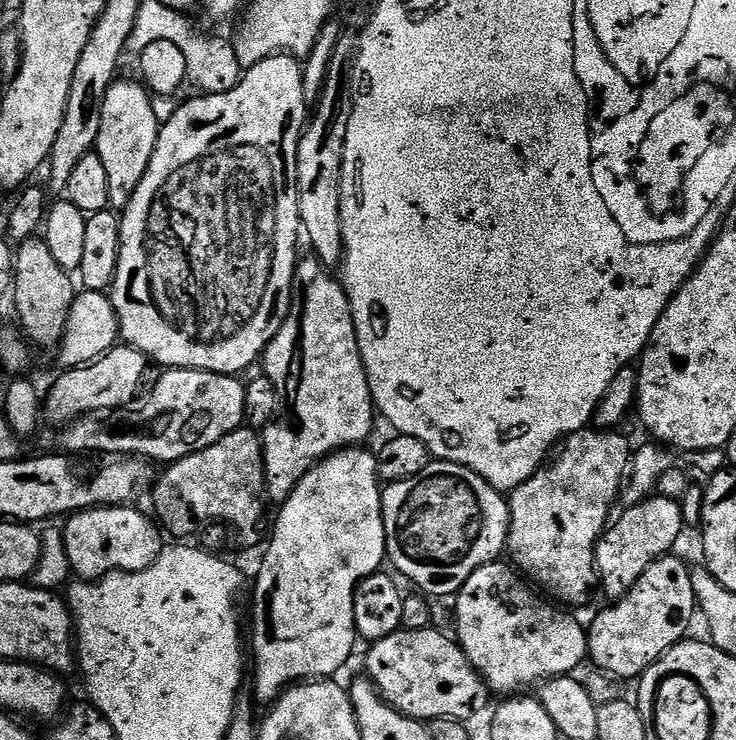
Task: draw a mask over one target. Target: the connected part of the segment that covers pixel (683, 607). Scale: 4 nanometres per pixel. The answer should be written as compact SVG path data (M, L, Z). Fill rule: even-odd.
M673 554L660 557L645 572L638 582L625 596L609 603L609 608L604 608L592 620L592 625L587 625L588 655L591 663L602 670L610 670L610 674L618 674L625 678L639 678L666 650L685 639L686 626L690 625L690 618L698 609L694 582L692 581L692 568L679 560Z

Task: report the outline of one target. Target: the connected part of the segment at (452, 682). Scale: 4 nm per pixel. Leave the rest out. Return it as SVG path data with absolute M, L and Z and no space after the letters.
M429 626L422 630L404 628L390 634L386 638L375 641L368 652L367 679L371 680L380 692L381 698L391 708L396 708L412 720L431 722L434 720L463 720L471 721L488 704L490 689L484 679L474 670L474 666L466 658L459 643L451 635L439 632L436 626Z

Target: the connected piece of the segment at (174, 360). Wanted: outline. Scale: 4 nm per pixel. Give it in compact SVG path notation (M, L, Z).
M277 54L268 56L262 62L258 62L254 67L247 69L241 75L240 85L234 90L230 90L226 94L196 94L193 100L188 100L184 105L177 107L173 111L169 120L163 121L160 129L160 137L154 146L154 154L150 158L150 166L146 170L146 174L142 178L142 182L138 182L138 190L134 190L134 198L130 198L130 202L122 209L120 216L120 253L118 254L118 266L114 274L114 282L110 289L110 299L116 317L120 323L120 335L123 343L130 348L137 348L143 356L147 356L153 365L161 364L161 369L170 368L193 368L194 370L202 370L203 372L221 372L224 376L236 376L244 374L252 363L259 361L263 357L264 352L268 349L268 343L274 338L274 334L278 334L278 330L284 325L284 319L288 317L288 312L292 308L292 283L296 277L296 266L298 263L298 255L296 256L296 243L302 240L302 229L300 227L300 211L298 210L298 166L296 165L296 147L300 141L300 133L304 131L306 121L310 116L310 106L304 97L302 90L302 82L304 81L304 69L299 59L295 60L292 54Z

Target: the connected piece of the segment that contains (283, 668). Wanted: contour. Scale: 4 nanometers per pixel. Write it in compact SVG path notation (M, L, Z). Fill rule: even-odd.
M349 446L347 448L341 448L338 452L333 452L330 456L325 456L323 460L320 461L316 467L311 468L306 475L298 482L298 486L294 486L294 490L290 493L287 498L285 498L284 503L279 505L278 511L280 512L276 516L276 525L272 528L272 541L268 544L268 549L264 552L264 561L260 564L260 573L256 576L256 589L252 592L252 648L250 644L250 656L256 659L256 692L254 691L254 696L257 701L260 700L264 704L271 705L275 700L280 697L281 692L285 688L299 684L301 682L311 682L314 680L323 680L325 678L335 677L336 671L347 662L352 656L352 651L355 650L356 644L358 645L358 637L356 634L356 627L354 626L354 594L356 593L356 588L360 583L367 578L367 576L372 576L375 572L381 571L385 567L386 557L388 555L388 547L386 546L386 526L384 525L384 502L382 499L382 481L380 475L376 472L376 458L375 455L370 451L367 452L367 447L364 446Z

